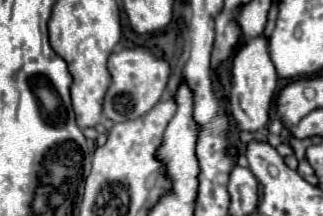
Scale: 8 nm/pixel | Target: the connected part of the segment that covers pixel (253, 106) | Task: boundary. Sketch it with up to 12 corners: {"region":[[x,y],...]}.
{"region":[[268,37],[232,57],[230,113],[240,129],[268,123],[278,75]]}

